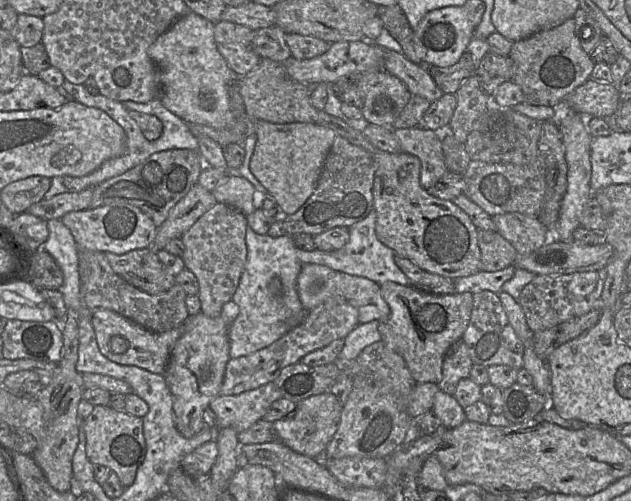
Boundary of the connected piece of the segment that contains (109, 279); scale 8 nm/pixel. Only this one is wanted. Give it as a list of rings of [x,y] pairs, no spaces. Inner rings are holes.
[[[78,249],[78,270],[81,281],[81,296],[85,306],[91,311],[100,308],[108,309],[157,333],[180,326],[189,316],[185,304],[187,293],[182,286],[175,284],[165,292],[150,295],[117,275],[104,252]]]

